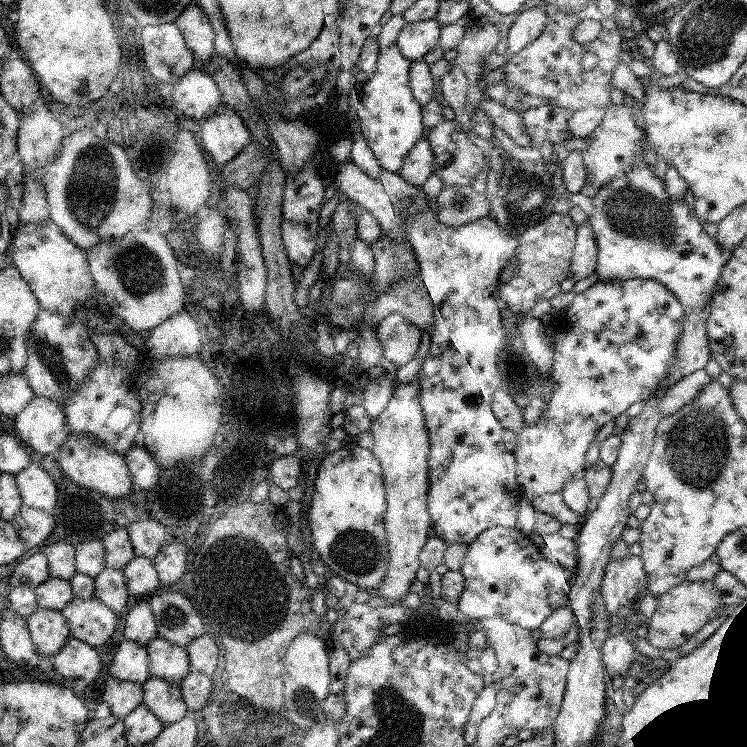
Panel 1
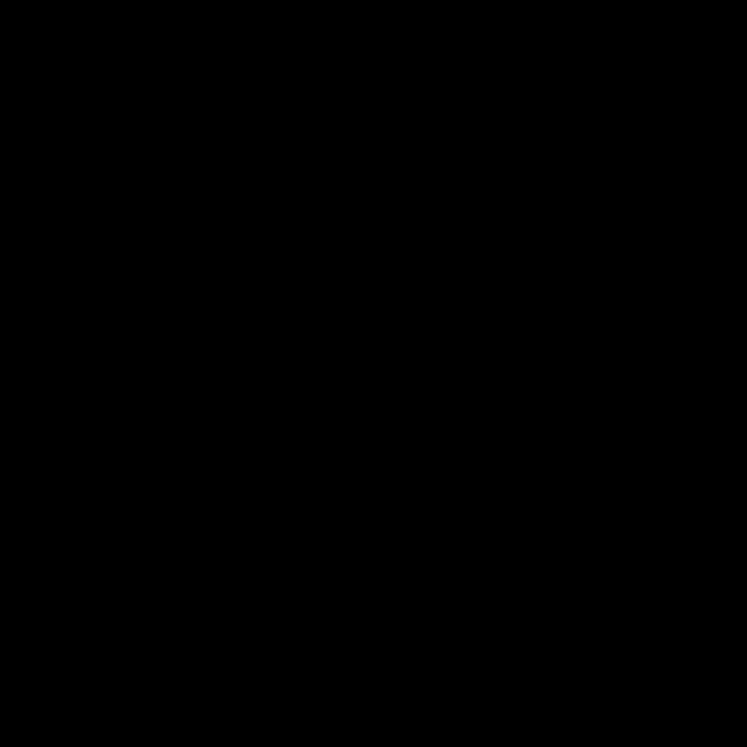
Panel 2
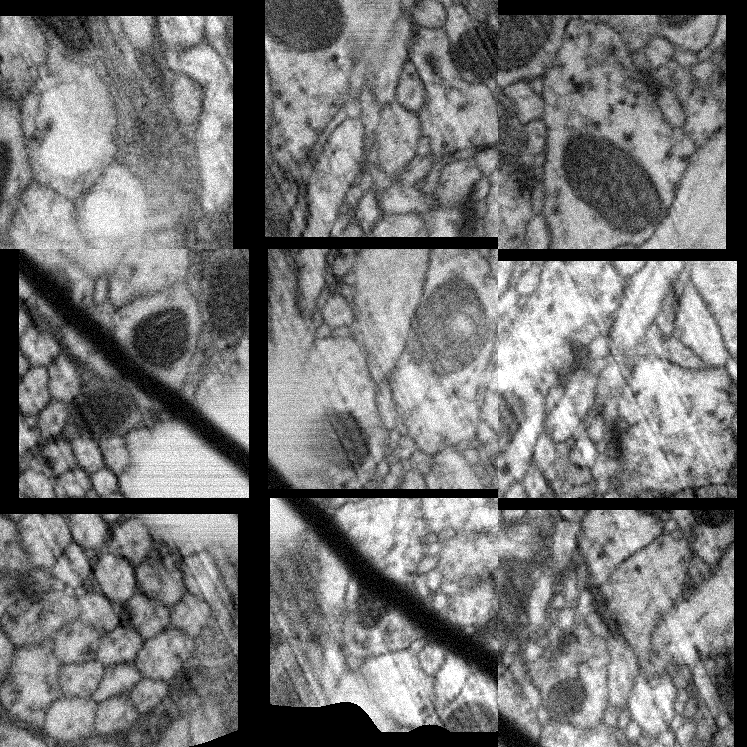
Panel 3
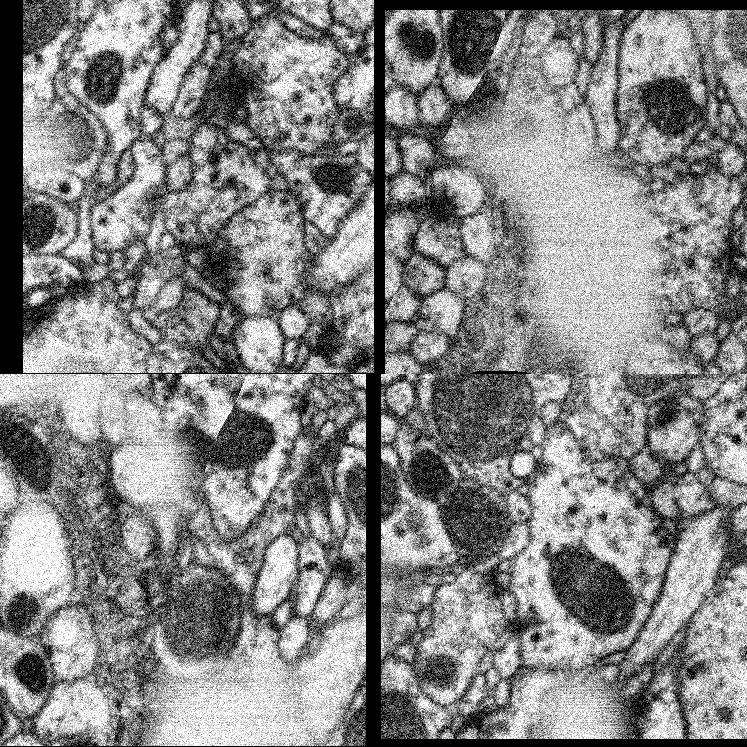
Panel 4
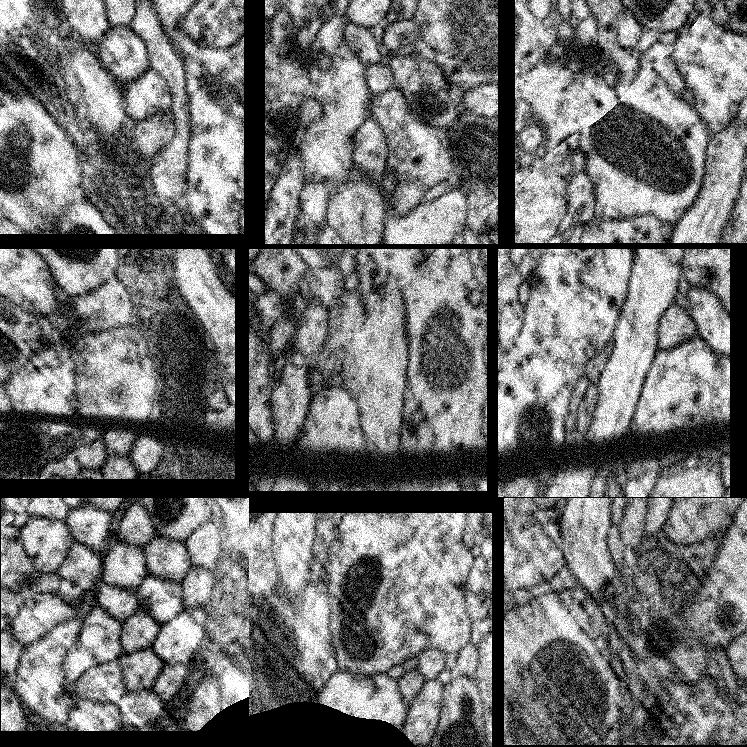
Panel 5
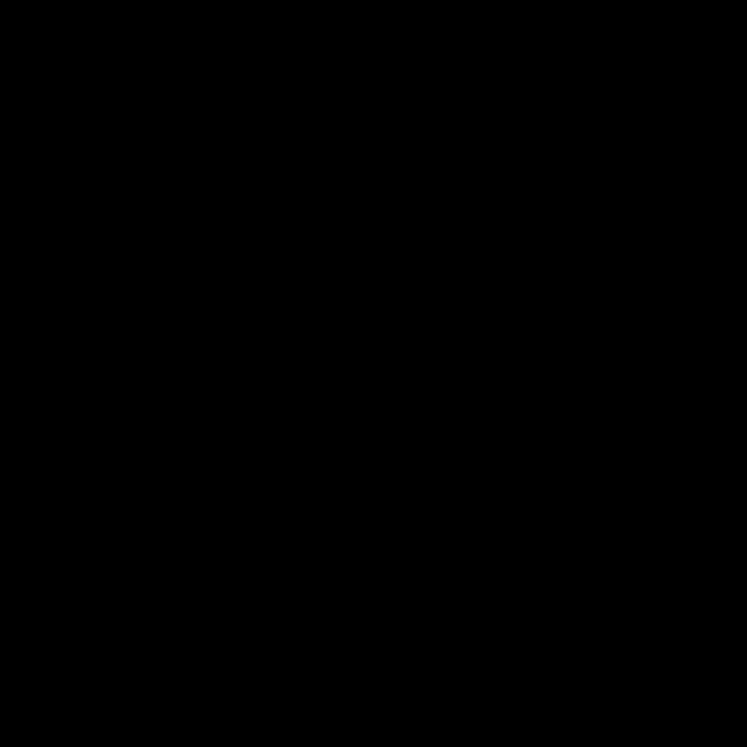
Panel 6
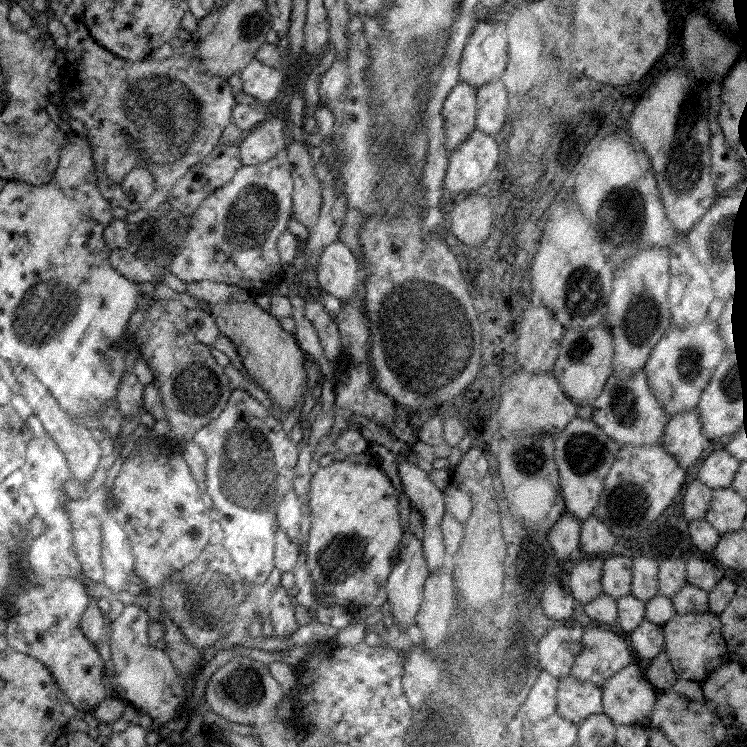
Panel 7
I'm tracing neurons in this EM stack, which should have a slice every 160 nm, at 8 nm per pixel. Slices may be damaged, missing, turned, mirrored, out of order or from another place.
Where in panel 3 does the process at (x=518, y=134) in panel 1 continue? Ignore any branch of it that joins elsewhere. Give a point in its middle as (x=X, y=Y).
(x=529, y=106)

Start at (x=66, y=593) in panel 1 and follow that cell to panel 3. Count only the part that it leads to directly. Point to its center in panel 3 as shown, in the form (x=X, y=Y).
(x=74, y=484)

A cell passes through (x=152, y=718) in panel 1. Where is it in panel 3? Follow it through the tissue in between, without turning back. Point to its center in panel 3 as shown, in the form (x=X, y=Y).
(x=121, y=647)

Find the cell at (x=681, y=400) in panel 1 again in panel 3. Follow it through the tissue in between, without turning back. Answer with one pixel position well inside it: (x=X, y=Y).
(x=669, y=348)

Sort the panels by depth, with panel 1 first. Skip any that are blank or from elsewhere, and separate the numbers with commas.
1, 5, 3, 4, 7

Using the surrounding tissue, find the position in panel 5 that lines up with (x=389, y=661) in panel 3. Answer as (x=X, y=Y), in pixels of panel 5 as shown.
(x=370, y=682)

